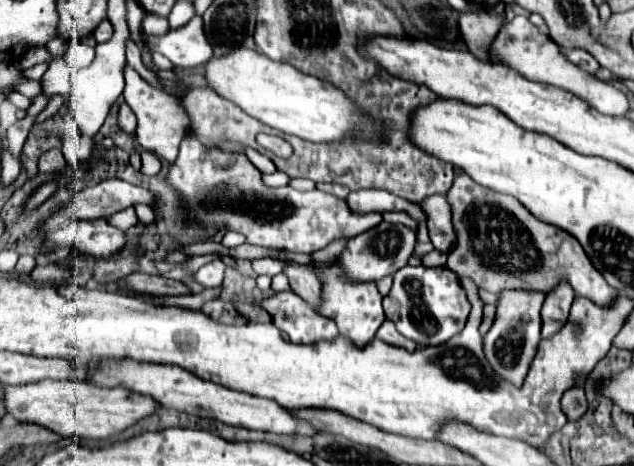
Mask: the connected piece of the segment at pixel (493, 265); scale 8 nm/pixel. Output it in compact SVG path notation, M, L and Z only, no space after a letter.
M461 173L447 193L447 203L451 205L457 235L457 243L449 251L447 267L459 277L473 279L479 289L491 293L499 293L501 289L533 289L549 293L561 279L567 279L577 295L589 297L603 307L611 305L617 295L591 265L573 235L539 221L515 197L483 189Z

